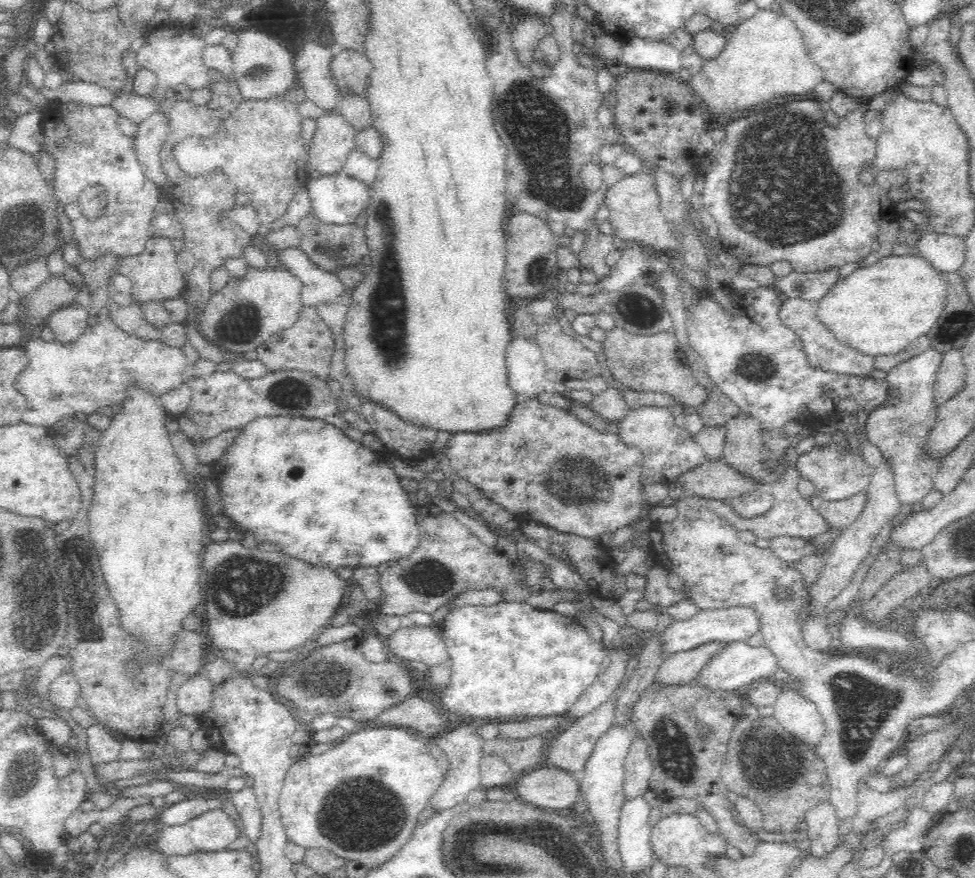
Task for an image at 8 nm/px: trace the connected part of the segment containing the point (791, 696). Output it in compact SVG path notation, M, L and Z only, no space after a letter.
M784 692L774 704L774 716L778 724L796 740L802 740L804 746L816 748L824 734L822 720L818 720L818 712L806 704L796 692Z

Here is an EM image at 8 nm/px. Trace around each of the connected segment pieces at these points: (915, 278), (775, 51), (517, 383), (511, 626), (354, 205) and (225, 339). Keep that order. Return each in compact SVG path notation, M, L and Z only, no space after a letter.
M914 255L866 262L816 302L815 319L834 340L866 356L890 356L926 335L944 311L947 289L940 273Z
M758 9L753 17L741 20L725 35L724 48L720 50L718 56L710 60L702 60L702 66L693 75L689 85L701 99L704 110L712 112L714 118L730 120L748 114L750 108L758 108L772 100L778 100L778 96L804 95L822 81L822 71L818 70L814 62L810 62L810 58L806 56L806 48L802 48L799 32L790 24L790 20L786 20L786 16L772 14L772 10L768 12L768 10Z
M515 337L506 351L510 388L520 400L544 395L545 362L538 343Z
M504 600L494 606L452 606L447 617L440 624L440 633L442 635L446 652L449 656L451 665L451 676L449 684L439 695L440 704L436 704L446 712L454 716L463 716L463 718L480 718L480 720L494 720L494 718L525 718L524 720L546 716L563 716L564 712L578 700L578 696L594 686L597 680L607 675L609 671L612 656L606 653L606 649L601 643L594 641L588 635L588 631L580 625L580 621L575 617L567 617L556 611L542 610L530 606L526 601Z
M346 174L312 179L307 187L312 212L322 224L336 227L354 223L366 210L371 197L369 187Z
M251 263L244 276L229 276L224 288L211 296L195 327L201 336L222 351L240 355L255 350L274 334L295 324L304 306L302 285L302 281L284 264L259 268L256 263Z

